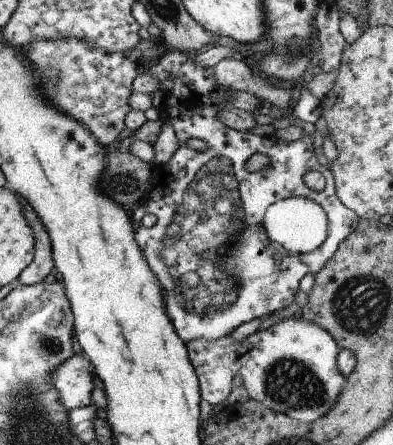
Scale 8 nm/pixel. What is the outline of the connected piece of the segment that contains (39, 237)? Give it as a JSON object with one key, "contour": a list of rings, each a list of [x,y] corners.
{"contour":[[[17,196],[21,204],[23,215],[27,218],[28,224],[33,230],[34,237],[34,256],[30,264],[18,275],[20,284],[38,284],[42,282],[50,272],[52,272],[53,260],[51,257],[51,248],[49,240],[40,222],[37,221],[33,210],[25,204],[23,199]]]}

